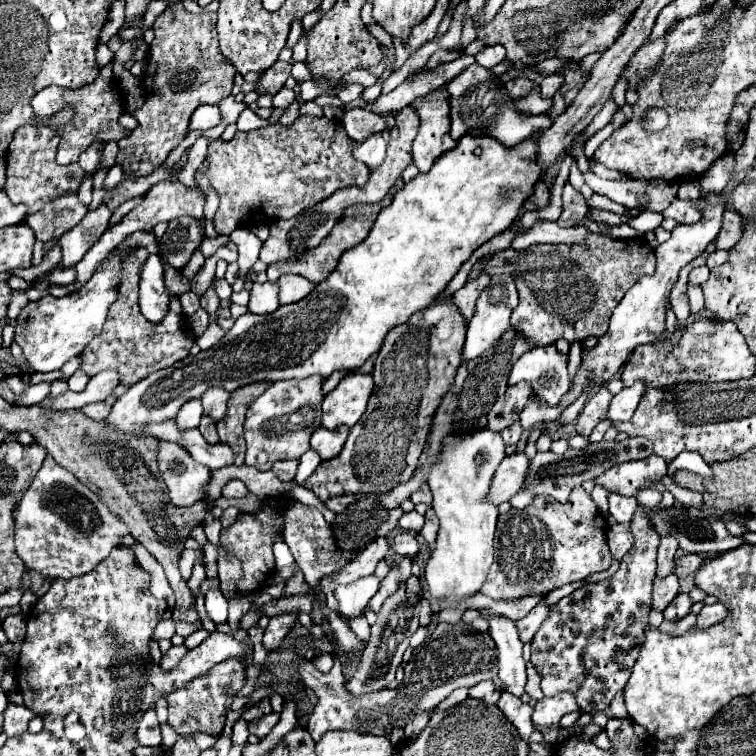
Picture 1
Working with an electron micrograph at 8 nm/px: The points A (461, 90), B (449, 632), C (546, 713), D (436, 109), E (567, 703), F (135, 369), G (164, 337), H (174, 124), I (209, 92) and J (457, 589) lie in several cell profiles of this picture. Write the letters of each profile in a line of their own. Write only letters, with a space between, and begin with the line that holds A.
A
B
C E
D
F G
H I
J

